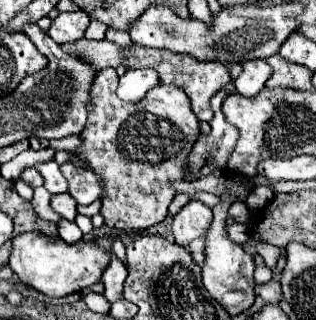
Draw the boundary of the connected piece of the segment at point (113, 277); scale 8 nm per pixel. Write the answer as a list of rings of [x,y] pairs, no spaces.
[[[111,252],[110,263],[106,269],[104,269],[104,275],[102,275],[102,281],[104,281],[104,295],[108,297],[108,301],[116,301],[116,299],[122,299],[122,285],[128,276],[128,271],[117,256]]]

